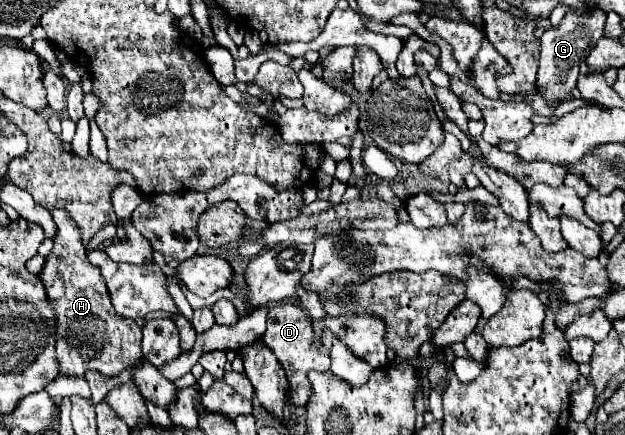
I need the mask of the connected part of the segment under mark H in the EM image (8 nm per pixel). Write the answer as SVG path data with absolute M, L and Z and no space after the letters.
M50 211L56 223L54 249L46 257L40 271L40 279L46 287L48 303L56 315L56 359L60 365L60 375L66 377L86 377L86 371L98 371L104 377L118 377L124 369L138 365L142 359L142 329L132 319L116 315L106 283L88 259L82 245L78 225L70 221L66 211Z

